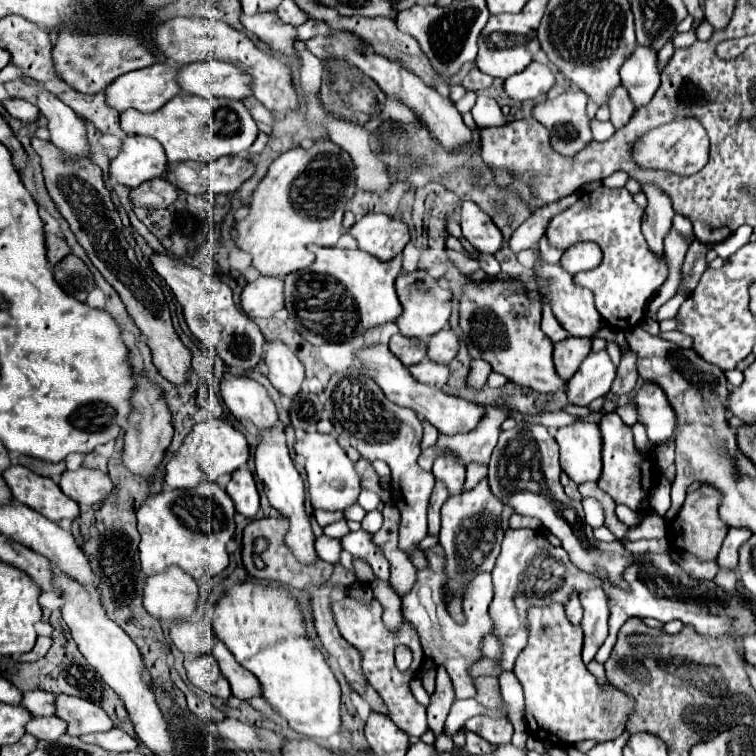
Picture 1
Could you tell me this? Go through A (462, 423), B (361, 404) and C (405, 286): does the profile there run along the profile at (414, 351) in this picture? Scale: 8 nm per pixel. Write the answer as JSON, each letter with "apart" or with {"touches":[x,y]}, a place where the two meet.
{"A":{"touches":[396,356]},"B":"apart","C":{"touches":[412,337]}}

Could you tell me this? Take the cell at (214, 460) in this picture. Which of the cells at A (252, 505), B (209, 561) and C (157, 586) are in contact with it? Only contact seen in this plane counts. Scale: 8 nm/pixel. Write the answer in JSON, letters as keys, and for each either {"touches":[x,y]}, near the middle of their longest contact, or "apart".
{"A":{"touches":[238,468]},"B":{"touches":[191,487]},"C":"apart"}

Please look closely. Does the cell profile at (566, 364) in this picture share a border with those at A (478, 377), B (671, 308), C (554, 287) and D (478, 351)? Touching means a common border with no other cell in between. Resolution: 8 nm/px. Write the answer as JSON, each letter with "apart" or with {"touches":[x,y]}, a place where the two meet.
{"A":"apart","B":"apart","C":{"touches":[580,337]},"D":{"touches":[554,366]}}

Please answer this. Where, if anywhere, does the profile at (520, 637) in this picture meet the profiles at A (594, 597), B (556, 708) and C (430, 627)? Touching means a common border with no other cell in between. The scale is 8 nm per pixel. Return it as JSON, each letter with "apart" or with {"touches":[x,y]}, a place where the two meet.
{"A":{"touches":[589,590]},"B":{"touches":[529,626]},"C":{"touches":[491,602]}}

